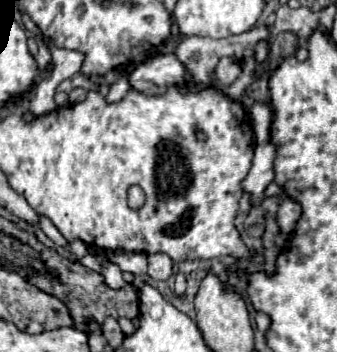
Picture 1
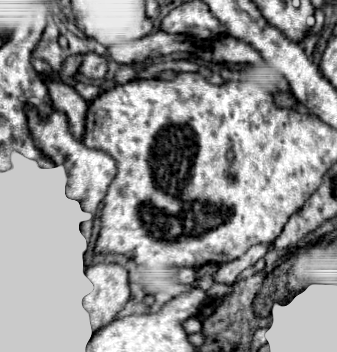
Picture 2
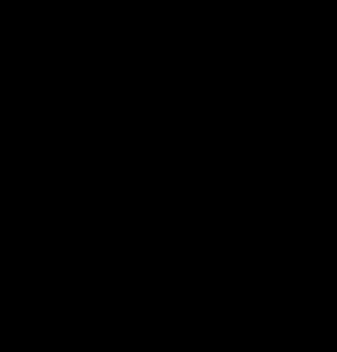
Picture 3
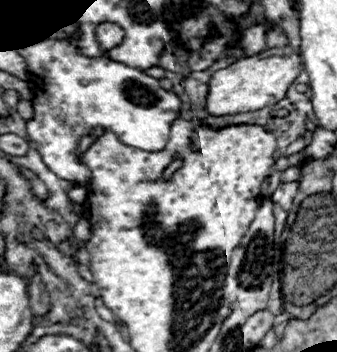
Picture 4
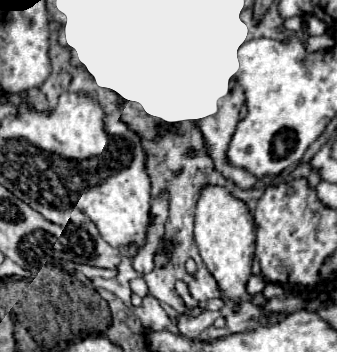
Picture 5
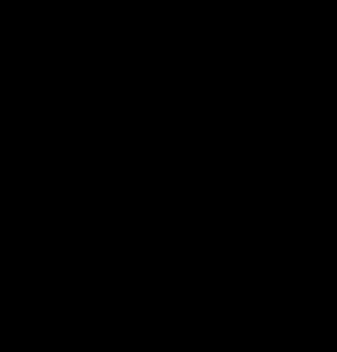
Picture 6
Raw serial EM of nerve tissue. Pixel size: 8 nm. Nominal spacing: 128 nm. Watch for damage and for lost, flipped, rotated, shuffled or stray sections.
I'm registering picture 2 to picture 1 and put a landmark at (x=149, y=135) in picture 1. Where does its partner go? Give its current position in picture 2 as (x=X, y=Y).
(x=191, y=133)

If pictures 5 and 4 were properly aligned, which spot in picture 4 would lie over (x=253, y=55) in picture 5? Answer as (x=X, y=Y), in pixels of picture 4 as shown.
(x=46, y=140)

